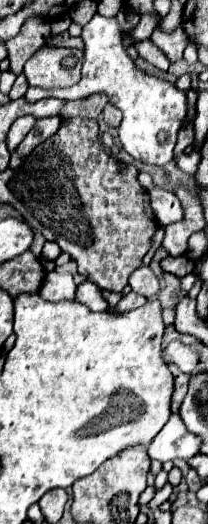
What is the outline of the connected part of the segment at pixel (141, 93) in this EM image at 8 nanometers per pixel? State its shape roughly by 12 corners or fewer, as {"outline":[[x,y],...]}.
{"outline":[[114,18],[82,28],[84,66],[68,88],[25,98],[104,93],[122,110],[118,138],[164,166],[186,120],[186,92],[140,70]]}

